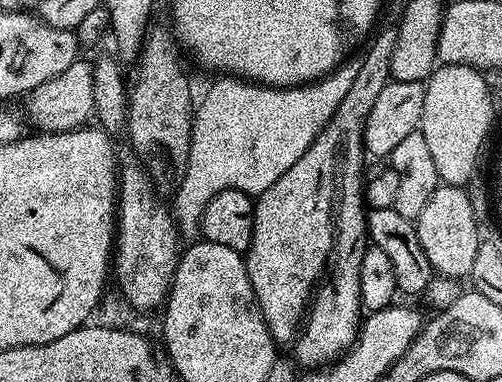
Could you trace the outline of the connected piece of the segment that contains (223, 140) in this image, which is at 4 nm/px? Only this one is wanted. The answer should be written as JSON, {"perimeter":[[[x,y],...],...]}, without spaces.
{"perimeter":[[[345,59],[340,67],[327,76],[295,88],[273,88],[243,78],[214,81],[209,86],[204,101],[195,105],[186,170],[174,189],[176,197],[170,200],[172,217],[176,220],[181,237],[192,242],[200,236],[202,214],[214,194],[222,190],[238,190],[255,198],[261,192],[270,190],[270,186],[274,186],[274,182],[278,182],[278,178],[282,178],[282,174],[286,174],[286,170],[290,170],[290,166],[294,166],[294,162],[298,162],[298,158],[302,158],[302,154],[310,150],[310,142],[318,138],[334,110],[338,110],[338,102],[342,102],[342,98],[354,84],[359,65],[359,59]]]}

